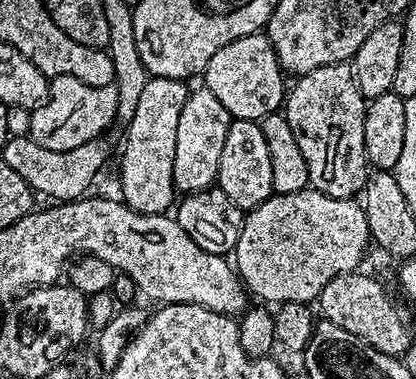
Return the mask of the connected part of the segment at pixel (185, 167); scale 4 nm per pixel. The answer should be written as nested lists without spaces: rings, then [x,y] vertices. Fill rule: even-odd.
[[[205,87],[192,88],[185,99],[185,107],[181,107],[181,119],[177,119],[177,151],[173,155],[173,179],[176,190],[180,194],[199,193],[202,189],[212,188],[218,182],[221,167],[221,151],[225,148],[225,135],[229,135],[229,127],[233,120],[225,106],[217,100],[217,95]]]

